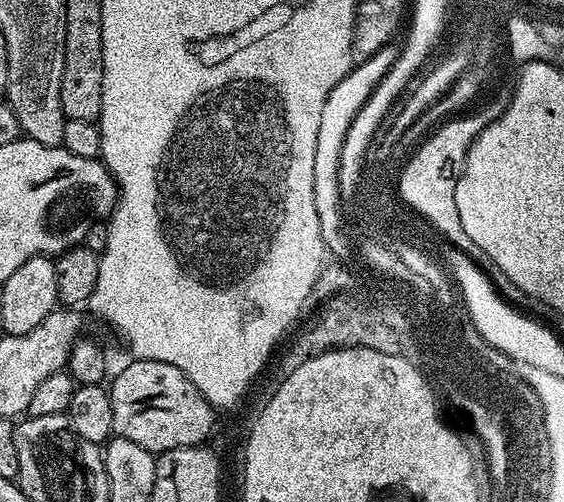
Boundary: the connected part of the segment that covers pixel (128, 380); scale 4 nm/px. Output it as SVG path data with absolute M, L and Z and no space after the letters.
M137 359L129 362L131 365L126 365L118 374L113 377L108 385L110 402L112 403L112 423L114 424L114 433L124 439L130 439L134 443L138 443L140 447L146 448L153 455L163 453L169 449L179 449L180 447L188 447L189 445L199 445L204 439L204 435L215 430L216 424L216 409L215 406L208 403L208 399L204 399L204 395L200 395L200 391L196 391L196 387L186 376L176 367L172 367L168 363L160 363L159 361L139 361Z

